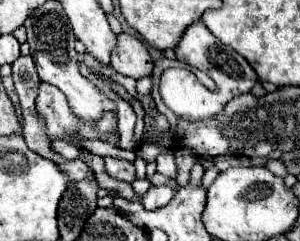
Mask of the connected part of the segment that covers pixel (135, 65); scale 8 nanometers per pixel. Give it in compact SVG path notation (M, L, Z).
M120 34L118 46L112 52L112 68L124 76L140 80L152 74L152 58L138 38Z

